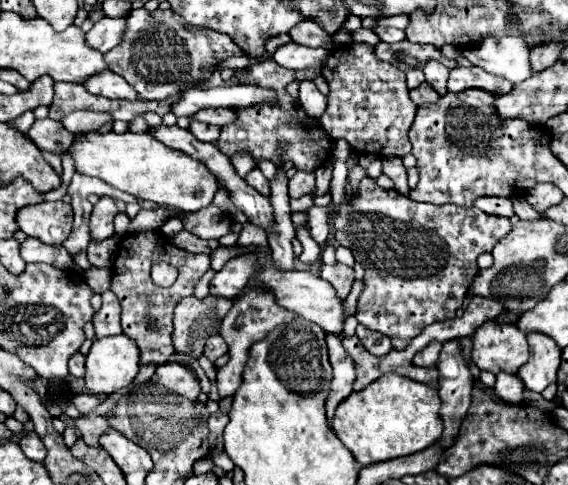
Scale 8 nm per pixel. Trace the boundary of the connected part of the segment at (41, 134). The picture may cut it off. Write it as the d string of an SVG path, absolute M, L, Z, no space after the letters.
M51 118L35 120L33 126L27 130L27 136L41 150L49 150L53 154L63 154L63 148L67 148L67 144L71 144L73 140L73 134L67 132L61 122L55 122Z

